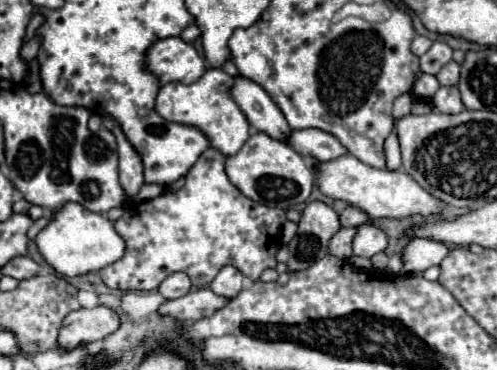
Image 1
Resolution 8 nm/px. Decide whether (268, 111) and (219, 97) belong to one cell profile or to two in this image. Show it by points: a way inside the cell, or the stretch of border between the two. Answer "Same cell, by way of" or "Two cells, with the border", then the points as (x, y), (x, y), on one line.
Two cells, with the border (234, 78), (235, 86), (231, 89), (231, 97), (235, 98), (237, 105), (247, 116), (253, 131)

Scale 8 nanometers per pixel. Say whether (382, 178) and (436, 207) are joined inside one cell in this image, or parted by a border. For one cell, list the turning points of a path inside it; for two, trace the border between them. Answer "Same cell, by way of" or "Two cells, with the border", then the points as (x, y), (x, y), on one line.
Same cell, by way of (410, 194)

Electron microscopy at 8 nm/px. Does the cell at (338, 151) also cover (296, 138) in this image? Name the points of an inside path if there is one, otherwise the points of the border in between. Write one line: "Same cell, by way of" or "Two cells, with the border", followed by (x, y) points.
Same cell, by way of (323, 138)

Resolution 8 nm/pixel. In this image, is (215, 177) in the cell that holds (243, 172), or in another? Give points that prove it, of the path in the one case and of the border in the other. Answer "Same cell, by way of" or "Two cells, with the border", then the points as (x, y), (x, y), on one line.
Two cells, with the border (226, 158), (225, 171), (227, 172), (228, 180), (245, 197), (250, 197), (255, 203), (284, 209), (286, 212)

